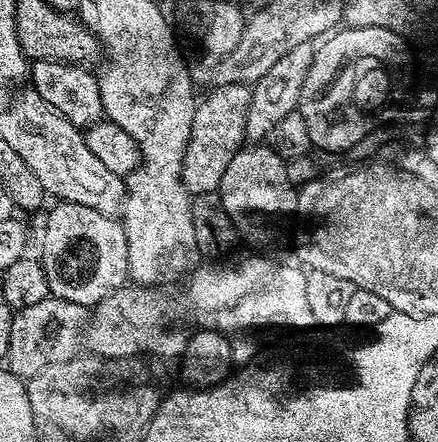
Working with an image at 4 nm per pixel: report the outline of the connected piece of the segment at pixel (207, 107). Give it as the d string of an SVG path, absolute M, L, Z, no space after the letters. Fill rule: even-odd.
M237 83L216 87L205 101L203 98L197 104L180 176L189 193L216 193L219 190L222 175L226 175L226 167L230 167L230 159L234 159L236 152L245 144L244 128L251 98L251 88L247 84Z

